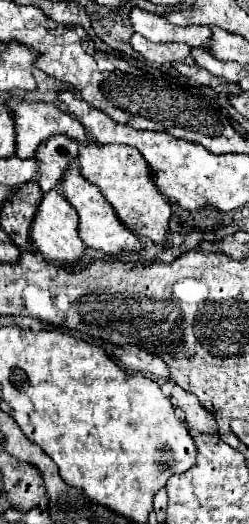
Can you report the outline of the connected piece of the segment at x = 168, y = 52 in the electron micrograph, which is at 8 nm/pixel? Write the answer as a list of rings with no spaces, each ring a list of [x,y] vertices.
[[[140,34],[132,36],[132,46],[148,62],[156,62],[156,64],[182,62],[182,64],[188,64],[188,66],[196,64],[192,54],[190,54],[190,46],[182,46],[182,44],[154,44],[154,42],[148,42],[146,38],[142,38]]]

